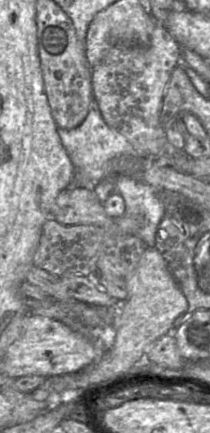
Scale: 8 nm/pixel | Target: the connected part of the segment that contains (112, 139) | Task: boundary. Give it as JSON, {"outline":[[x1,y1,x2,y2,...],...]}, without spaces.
{"outline":[[92,98,85,119,75,128,57,128,57,133,74,166,74,186,94,189,105,177,110,176,111,161,120,155,136,154,131,143,104,120,97,101]]}

